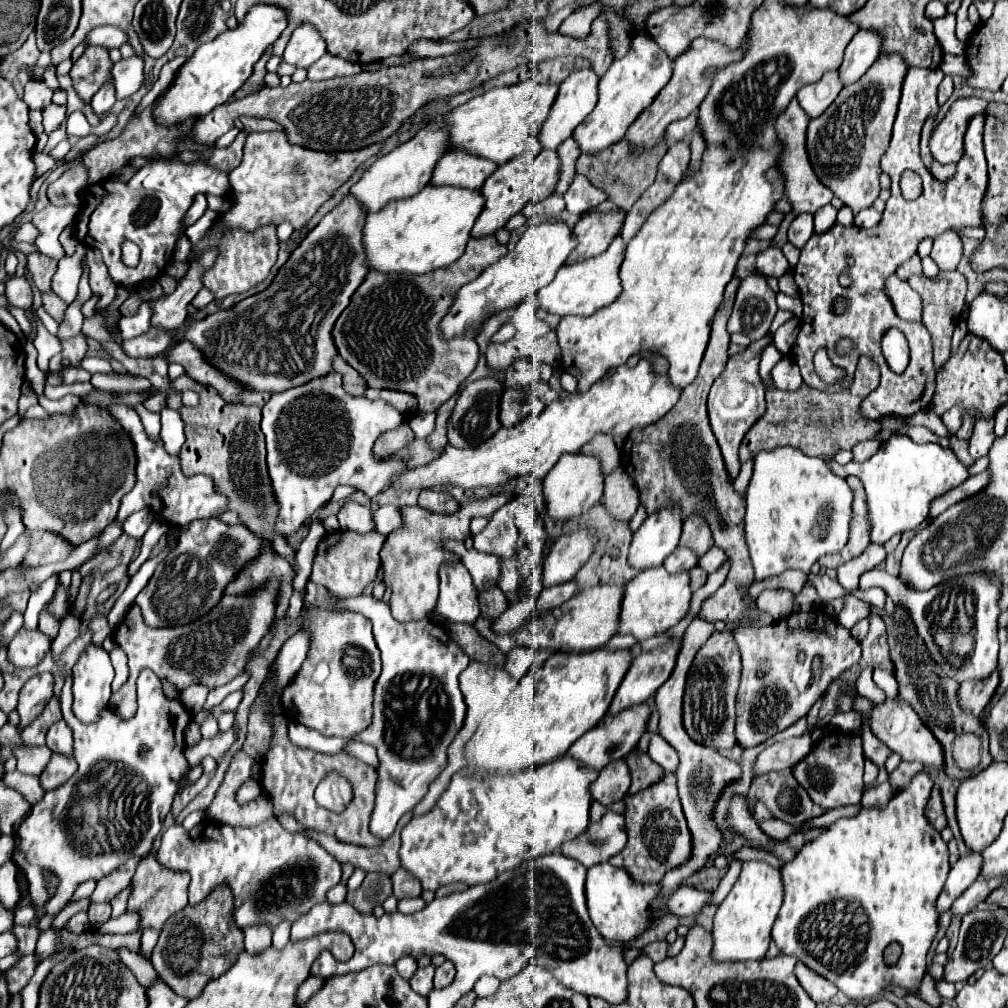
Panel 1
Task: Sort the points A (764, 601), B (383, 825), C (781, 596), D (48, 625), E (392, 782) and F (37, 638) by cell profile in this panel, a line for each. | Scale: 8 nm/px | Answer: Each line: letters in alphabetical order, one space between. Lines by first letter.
A C
B E
D
F

